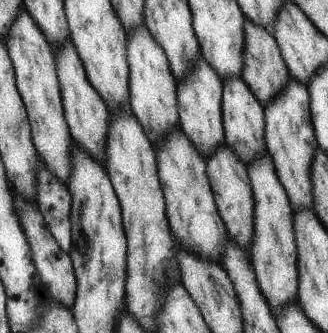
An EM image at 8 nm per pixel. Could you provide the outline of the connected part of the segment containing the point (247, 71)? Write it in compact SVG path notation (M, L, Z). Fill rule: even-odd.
M243 19L243 67L240 77L253 93L253 97L265 107L271 97L275 97L283 89L283 85L287 85L289 76L272 34L253 21Z

